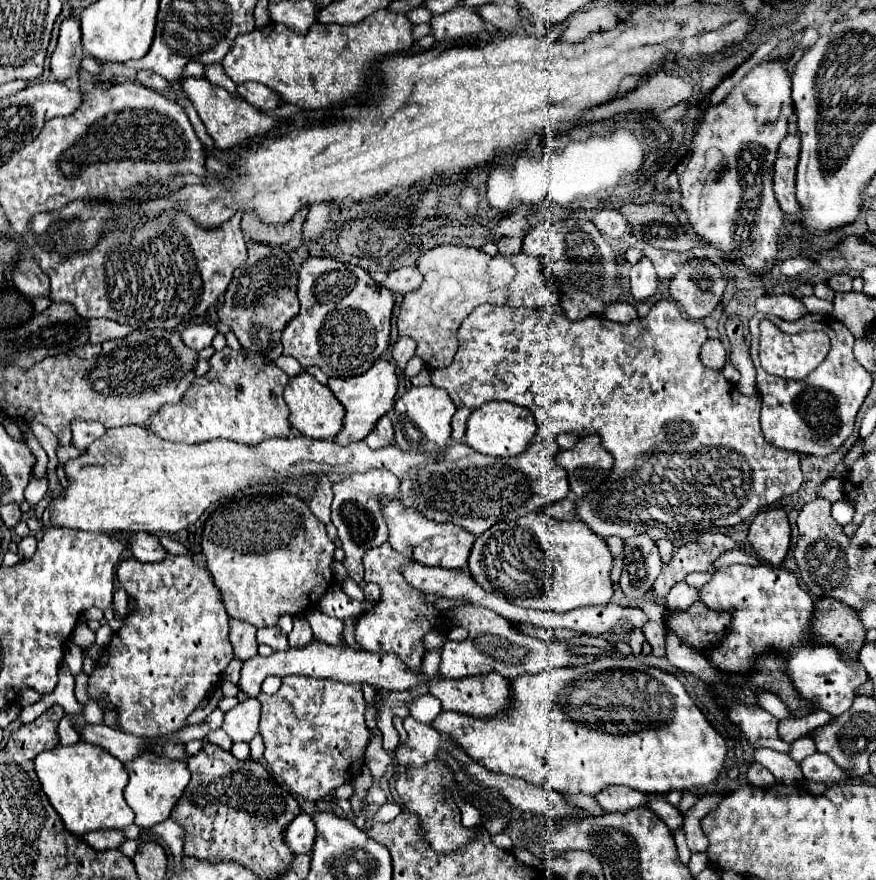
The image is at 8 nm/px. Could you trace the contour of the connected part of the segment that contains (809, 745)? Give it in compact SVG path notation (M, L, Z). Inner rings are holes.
M806 734L806 736L800 736L796 742L792 742L790 756L792 756L796 762L802 762L806 756L810 756L810 754L814 754L814 752L816 752L814 738L812 738L812 734Z

